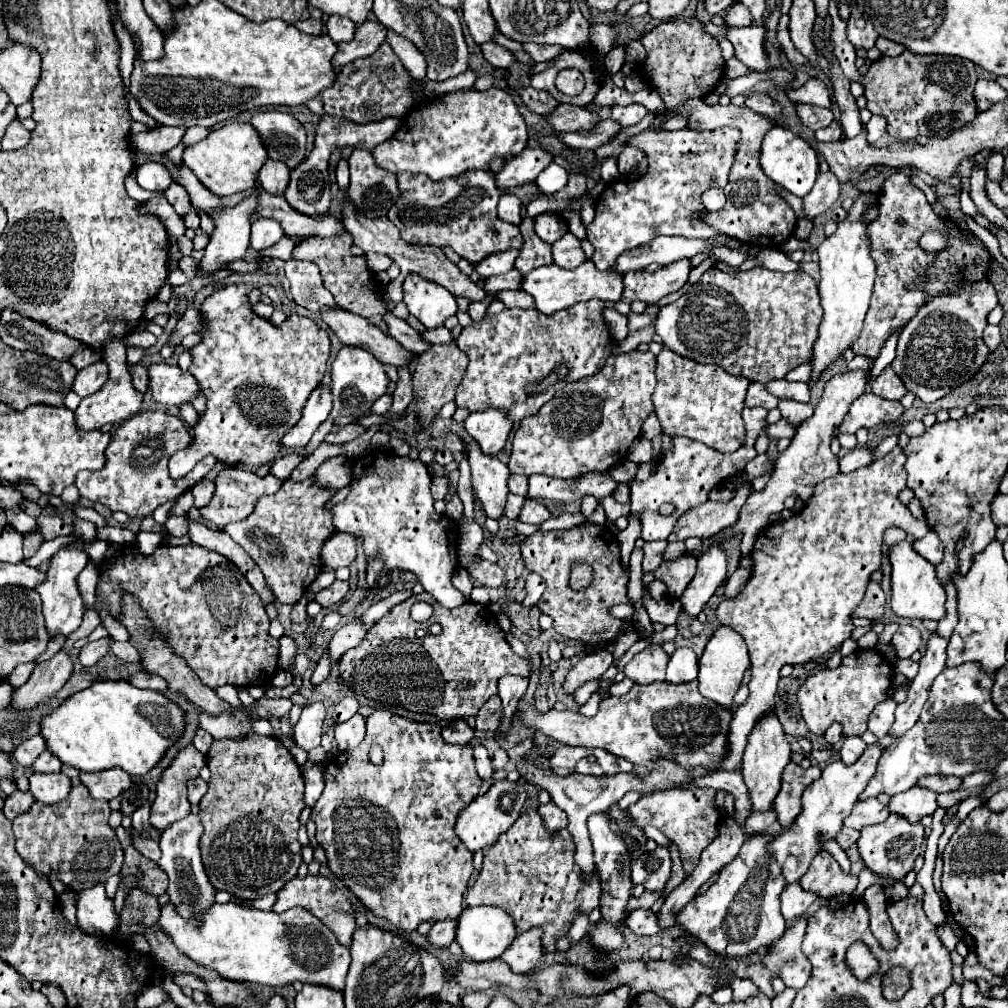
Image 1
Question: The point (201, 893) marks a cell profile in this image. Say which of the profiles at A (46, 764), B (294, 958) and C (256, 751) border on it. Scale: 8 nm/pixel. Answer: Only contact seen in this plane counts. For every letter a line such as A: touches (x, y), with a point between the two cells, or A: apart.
A: apart
B: touches (189, 916)
C: touches (201, 856)

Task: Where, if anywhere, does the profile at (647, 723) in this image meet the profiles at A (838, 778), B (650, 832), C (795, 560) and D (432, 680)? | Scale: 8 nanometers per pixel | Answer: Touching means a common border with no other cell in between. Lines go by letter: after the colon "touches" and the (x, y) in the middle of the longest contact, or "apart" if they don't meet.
A: apart
B: apart
C: touches (725, 740)
D: touches (518, 655)

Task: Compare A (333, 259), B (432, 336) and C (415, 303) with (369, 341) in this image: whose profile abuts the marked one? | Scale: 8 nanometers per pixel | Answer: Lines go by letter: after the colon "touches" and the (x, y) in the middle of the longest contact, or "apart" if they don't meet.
A: touches (363, 317)
B: apart
C: apart

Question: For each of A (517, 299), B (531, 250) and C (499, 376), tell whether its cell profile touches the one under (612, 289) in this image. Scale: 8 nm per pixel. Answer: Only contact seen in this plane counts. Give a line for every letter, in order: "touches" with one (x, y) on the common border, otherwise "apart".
A: touches (531, 295)
B: touches (538, 267)
C: touches (572, 305)

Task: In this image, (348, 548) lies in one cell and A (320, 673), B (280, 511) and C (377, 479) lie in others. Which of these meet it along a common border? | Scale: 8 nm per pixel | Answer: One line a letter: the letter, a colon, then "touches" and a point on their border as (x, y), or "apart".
A: apart
B: touches (320, 549)
C: touches (347, 532)

